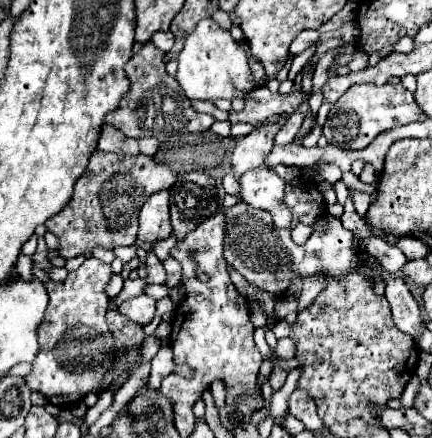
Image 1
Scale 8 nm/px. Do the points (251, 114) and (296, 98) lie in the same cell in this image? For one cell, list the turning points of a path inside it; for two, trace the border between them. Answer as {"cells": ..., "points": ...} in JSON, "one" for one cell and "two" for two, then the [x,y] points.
{"cells":"one","points":[[273,103]]}

